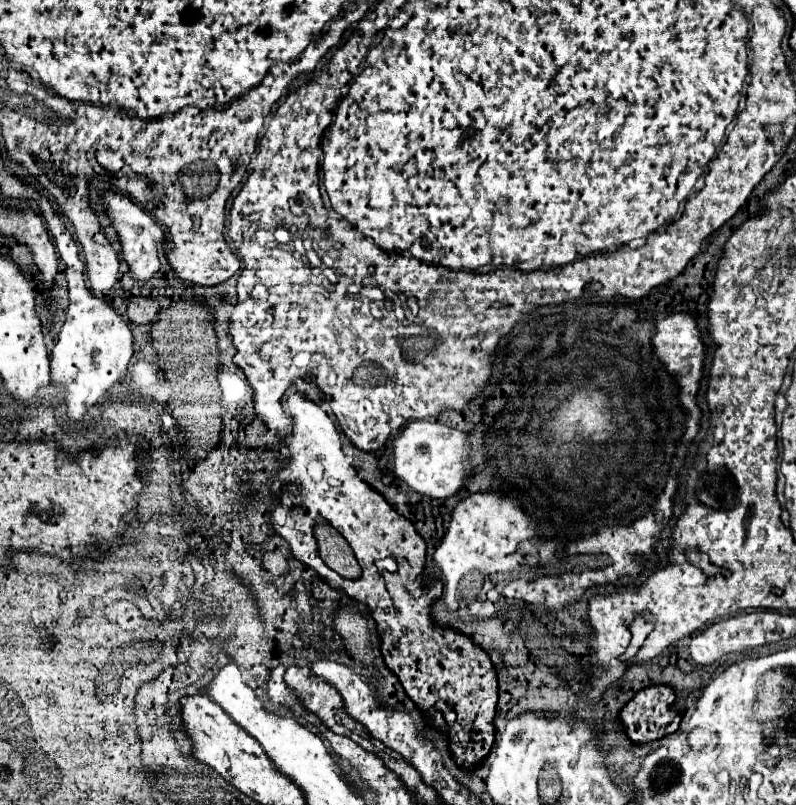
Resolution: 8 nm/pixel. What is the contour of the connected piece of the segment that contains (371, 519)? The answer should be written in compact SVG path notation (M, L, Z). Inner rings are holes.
M299 391L288 397L286 406L295 420L295 432L287 441L291 444L291 462L277 476L289 476L289 484L283 482L283 486L291 488L283 496L283 502L275 502L275 516L271 516L275 532L289 542L293 556L317 570L319 576L325 576L329 586L367 606L377 624L381 640L379 650L385 666L399 678L407 696L429 718L429 722L449 736L451 756L457 766L467 770L479 766L495 742L493 716L497 706L497 672L493 662L467 634L433 624L431 604L441 598L443 584L441 580L435 580L429 586L423 582L427 554L425 540L407 518L397 514L381 494L373 492L363 480L359 480L355 468L347 464L341 450L345 437L337 430L332 412L307 400ZM307 518L325 518L325 522L349 542L363 568L363 574L357 580L341 578L319 556L311 560L311 554L319 550L313 524L307 522ZM387 556L397 560L399 572L381 576L375 568L375 560ZM437 700L445 700L453 706L457 712L453 724L447 724L443 714L437 712Z

